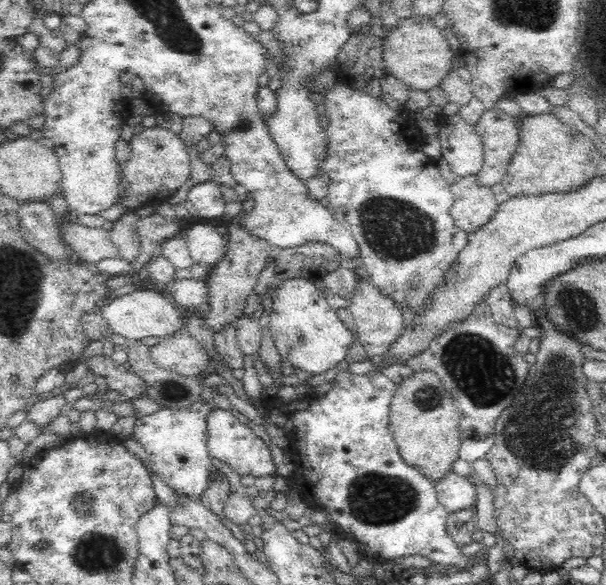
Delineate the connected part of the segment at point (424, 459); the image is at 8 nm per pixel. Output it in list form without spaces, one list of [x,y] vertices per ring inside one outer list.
[[[426,370],[403,378],[392,396],[389,417],[391,434],[405,463],[419,467],[432,483],[443,480],[459,458],[460,416],[437,373]]]

